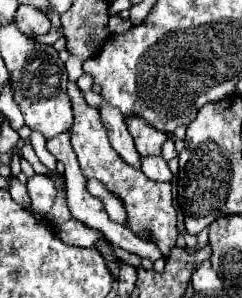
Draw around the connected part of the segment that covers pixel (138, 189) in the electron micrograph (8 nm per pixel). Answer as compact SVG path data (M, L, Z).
M76 82L68 84L68 98L74 110L74 126L70 130L70 142L74 148L74 154L78 156L84 176L100 180L106 186L106 190L124 204L126 228L130 228L132 234L140 236L142 232L148 232L148 240L154 242L162 254L170 252L176 246L176 238L178 238L176 208L172 202L172 186L168 182L164 184L152 182L138 168L132 168L124 164L124 160L120 160L120 156L108 142L108 134L106 134L104 124L100 122L98 110L84 102L84 96Z

